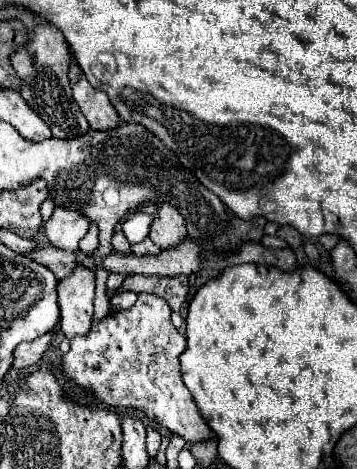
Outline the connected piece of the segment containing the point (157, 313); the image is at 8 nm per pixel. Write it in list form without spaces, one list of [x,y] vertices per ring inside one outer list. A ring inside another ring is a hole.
[[[139,294],[131,308],[109,312],[103,320],[93,322],[87,336],[71,338],[71,350],[61,356],[61,372],[65,380],[87,388],[87,392],[105,406],[139,410],[147,420],[161,424],[193,444],[215,434],[201,418],[191,392],[183,384],[179,356],[185,348],[187,340],[173,328],[167,302],[151,294]]]

